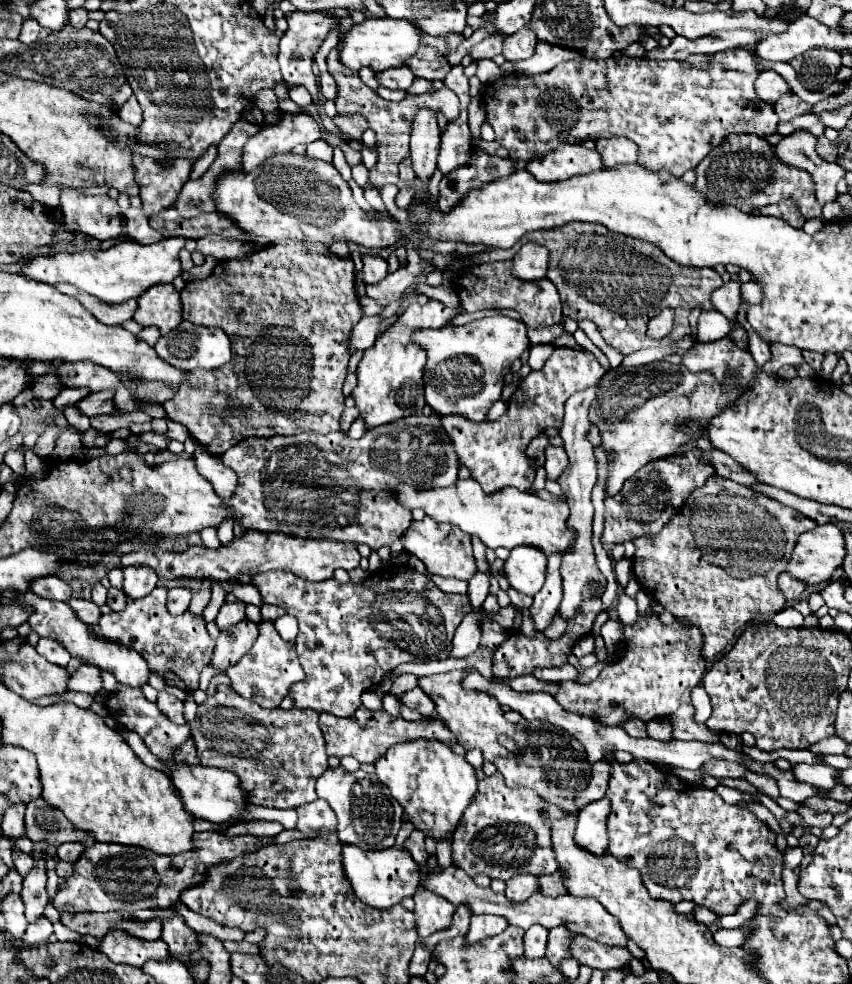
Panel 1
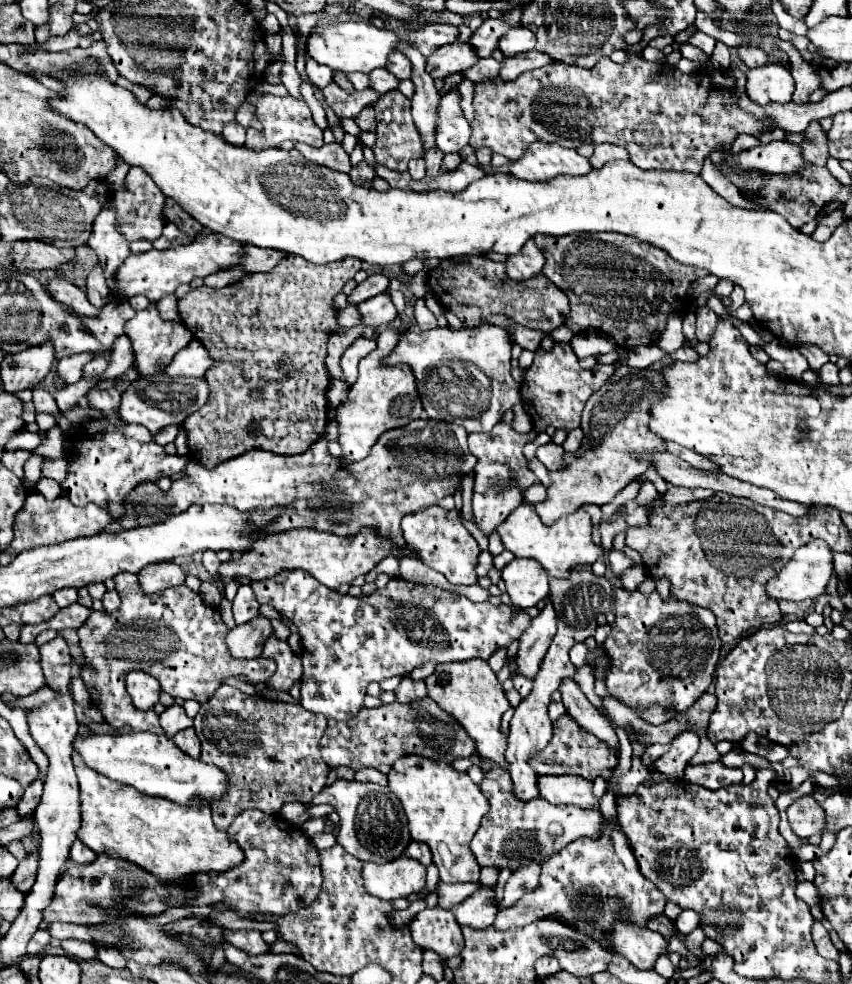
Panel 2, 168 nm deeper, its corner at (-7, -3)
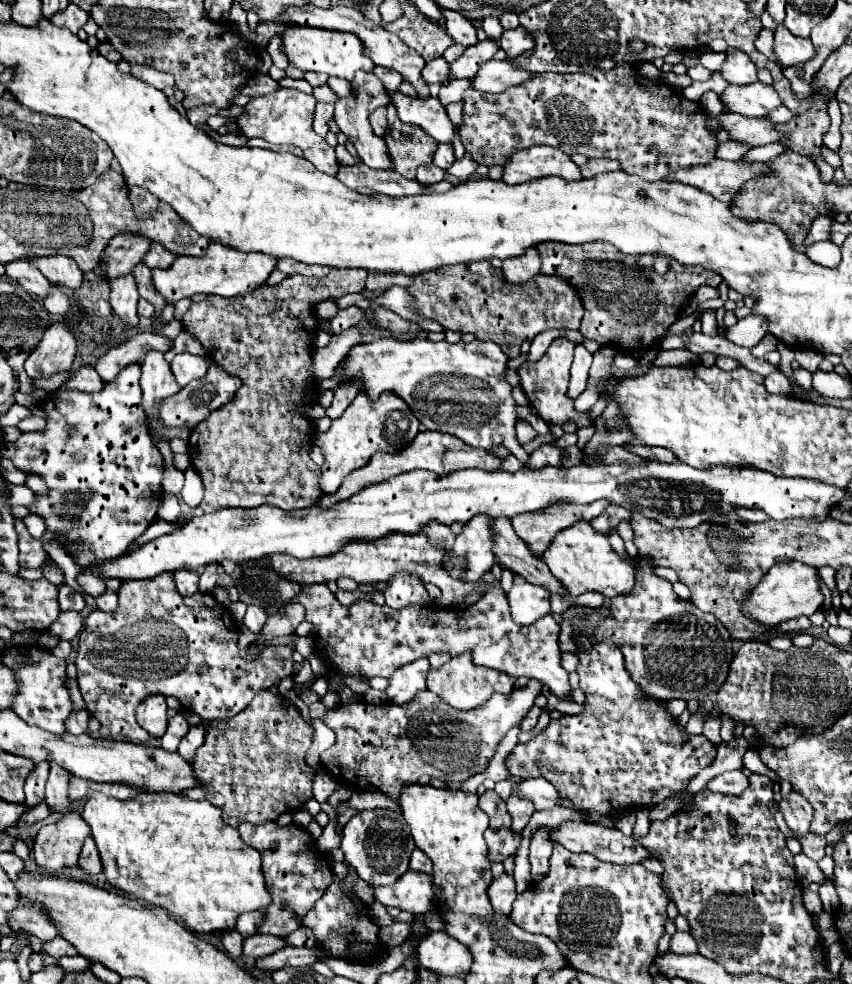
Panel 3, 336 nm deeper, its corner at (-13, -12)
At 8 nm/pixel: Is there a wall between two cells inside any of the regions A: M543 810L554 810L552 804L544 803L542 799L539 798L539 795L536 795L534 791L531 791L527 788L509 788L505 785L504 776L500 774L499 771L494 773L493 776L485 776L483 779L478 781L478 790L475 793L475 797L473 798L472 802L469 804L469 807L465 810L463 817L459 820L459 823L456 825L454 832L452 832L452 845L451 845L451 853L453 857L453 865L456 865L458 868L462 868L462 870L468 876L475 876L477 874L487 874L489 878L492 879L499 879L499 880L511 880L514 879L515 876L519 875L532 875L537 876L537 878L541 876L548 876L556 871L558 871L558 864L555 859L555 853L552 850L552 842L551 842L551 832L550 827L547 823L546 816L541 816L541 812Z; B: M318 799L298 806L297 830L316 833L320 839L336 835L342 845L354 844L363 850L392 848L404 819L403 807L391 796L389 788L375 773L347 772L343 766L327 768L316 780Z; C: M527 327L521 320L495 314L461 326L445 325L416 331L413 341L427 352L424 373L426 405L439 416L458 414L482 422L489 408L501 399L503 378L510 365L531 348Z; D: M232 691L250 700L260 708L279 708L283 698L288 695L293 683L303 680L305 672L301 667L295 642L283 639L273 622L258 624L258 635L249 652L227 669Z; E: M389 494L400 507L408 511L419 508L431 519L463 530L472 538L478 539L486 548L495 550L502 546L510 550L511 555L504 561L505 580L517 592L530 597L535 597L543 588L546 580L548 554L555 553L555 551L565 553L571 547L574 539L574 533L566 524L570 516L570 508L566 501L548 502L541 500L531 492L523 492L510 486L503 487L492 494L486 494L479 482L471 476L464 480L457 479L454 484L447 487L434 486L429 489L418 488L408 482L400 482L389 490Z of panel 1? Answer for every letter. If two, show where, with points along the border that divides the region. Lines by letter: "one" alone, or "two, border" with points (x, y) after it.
A: one
B: two, border (318, 799), (321, 798), (333, 812), (337, 821), (336, 834)
C: one
D: one
E: two, border (510, 550), (516, 545), (535, 545), (547, 555)

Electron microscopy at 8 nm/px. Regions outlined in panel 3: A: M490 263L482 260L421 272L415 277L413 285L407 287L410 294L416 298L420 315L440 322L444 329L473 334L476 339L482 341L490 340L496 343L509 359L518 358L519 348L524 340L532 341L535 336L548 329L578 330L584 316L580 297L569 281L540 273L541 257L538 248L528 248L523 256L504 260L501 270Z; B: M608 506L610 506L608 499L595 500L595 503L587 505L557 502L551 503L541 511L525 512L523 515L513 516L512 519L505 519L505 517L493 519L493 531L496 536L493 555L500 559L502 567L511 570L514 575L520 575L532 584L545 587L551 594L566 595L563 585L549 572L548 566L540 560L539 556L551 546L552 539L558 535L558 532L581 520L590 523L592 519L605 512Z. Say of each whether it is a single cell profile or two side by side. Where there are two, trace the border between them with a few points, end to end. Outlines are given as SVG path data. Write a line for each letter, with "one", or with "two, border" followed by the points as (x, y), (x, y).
A: two, border (501, 270), (502, 276), (512, 284), (522, 283), (541, 273)
B: two, border (511, 519), (510, 522), (515, 533), (538, 557)

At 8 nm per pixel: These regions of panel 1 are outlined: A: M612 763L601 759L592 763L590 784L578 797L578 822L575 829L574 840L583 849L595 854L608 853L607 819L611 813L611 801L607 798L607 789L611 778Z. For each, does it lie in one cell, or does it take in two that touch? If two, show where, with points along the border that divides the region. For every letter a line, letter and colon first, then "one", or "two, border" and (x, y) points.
A: two, border (606, 795), (589, 801), (579, 809)

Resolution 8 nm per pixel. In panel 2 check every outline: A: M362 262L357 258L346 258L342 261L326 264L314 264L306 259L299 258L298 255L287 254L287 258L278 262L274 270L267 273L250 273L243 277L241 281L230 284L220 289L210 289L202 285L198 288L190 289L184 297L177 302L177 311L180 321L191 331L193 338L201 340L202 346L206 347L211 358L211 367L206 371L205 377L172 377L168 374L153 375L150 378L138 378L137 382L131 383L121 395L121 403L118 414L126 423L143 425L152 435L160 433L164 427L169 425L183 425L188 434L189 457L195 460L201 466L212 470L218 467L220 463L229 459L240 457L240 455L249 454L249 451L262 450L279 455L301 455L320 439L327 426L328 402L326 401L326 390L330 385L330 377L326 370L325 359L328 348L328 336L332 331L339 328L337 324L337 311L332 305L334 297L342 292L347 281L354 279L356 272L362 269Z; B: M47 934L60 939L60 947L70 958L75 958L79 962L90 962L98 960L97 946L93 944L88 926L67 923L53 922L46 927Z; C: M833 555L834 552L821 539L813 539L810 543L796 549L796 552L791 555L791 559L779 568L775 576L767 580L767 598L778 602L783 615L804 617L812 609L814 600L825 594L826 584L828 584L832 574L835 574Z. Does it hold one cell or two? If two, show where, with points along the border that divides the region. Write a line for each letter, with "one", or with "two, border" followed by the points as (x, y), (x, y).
A: two, border (205, 377), (209, 388), (207, 400), (199, 409), (191, 413), (183, 421), (183, 424)
B: two, border (61, 940), (73, 938), (91, 941)
C: two, border (813, 601), (805, 599), (778, 602)

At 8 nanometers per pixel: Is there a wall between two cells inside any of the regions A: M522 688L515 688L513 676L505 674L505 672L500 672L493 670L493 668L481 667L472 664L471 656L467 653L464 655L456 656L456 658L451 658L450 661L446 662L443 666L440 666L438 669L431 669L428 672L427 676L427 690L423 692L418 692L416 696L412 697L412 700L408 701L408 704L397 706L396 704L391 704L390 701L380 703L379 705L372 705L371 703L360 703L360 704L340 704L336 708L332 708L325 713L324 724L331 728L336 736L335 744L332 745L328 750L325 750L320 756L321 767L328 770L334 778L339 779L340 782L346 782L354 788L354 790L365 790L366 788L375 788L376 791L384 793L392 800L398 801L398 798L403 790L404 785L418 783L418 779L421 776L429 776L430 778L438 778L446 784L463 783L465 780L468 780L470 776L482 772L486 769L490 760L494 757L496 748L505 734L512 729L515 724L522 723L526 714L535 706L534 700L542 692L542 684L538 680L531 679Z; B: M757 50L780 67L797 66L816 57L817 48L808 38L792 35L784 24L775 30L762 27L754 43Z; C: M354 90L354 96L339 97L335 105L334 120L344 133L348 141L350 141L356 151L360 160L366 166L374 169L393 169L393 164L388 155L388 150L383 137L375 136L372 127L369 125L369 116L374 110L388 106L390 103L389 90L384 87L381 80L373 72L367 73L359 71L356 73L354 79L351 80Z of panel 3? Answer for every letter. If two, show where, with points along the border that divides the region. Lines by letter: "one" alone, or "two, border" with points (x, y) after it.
A: two, border (427, 688), (455, 709), (461, 710), (479, 707), (493, 694), (508, 694), (515, 688)
B: two, border (775, 30), (773, 33), (772, 49), (777, 62)
C: one

